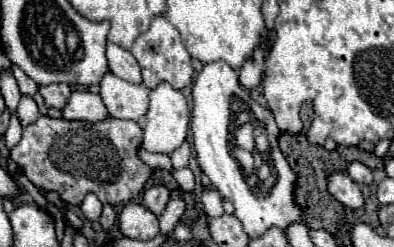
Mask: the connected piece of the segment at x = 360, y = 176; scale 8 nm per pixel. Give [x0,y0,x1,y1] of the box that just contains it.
[347,162,373,184]

